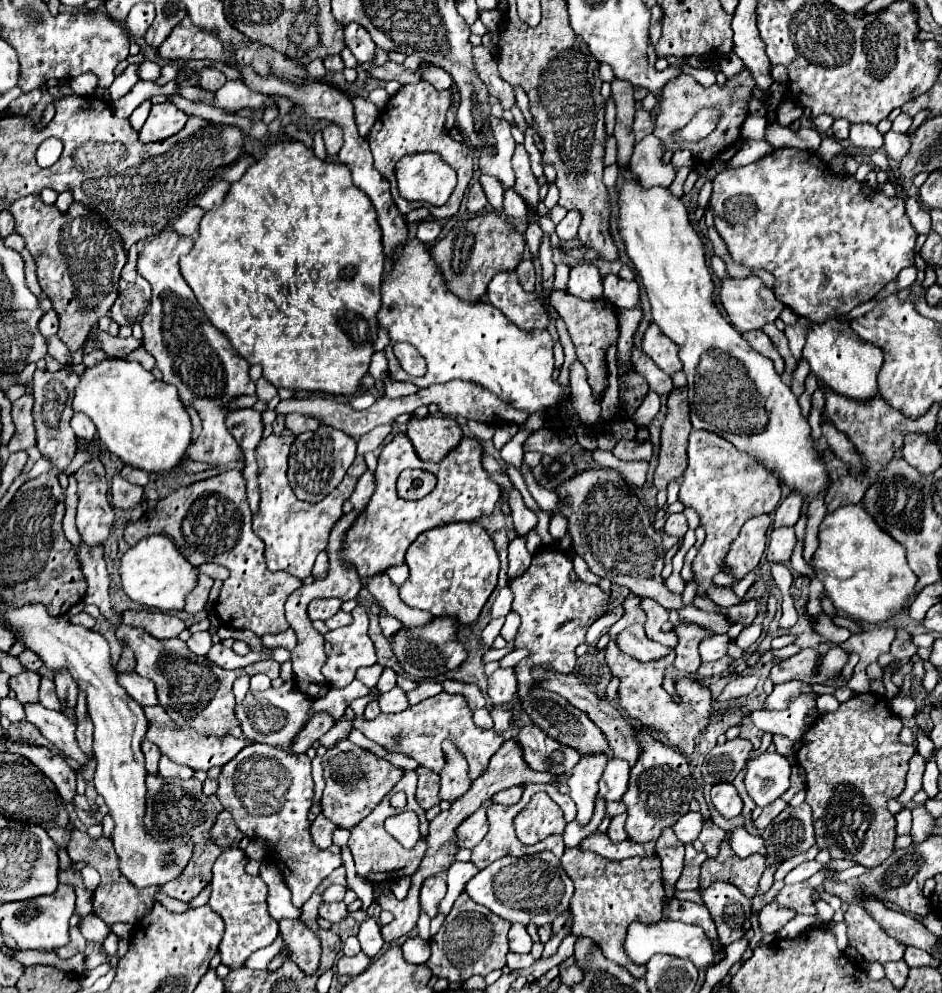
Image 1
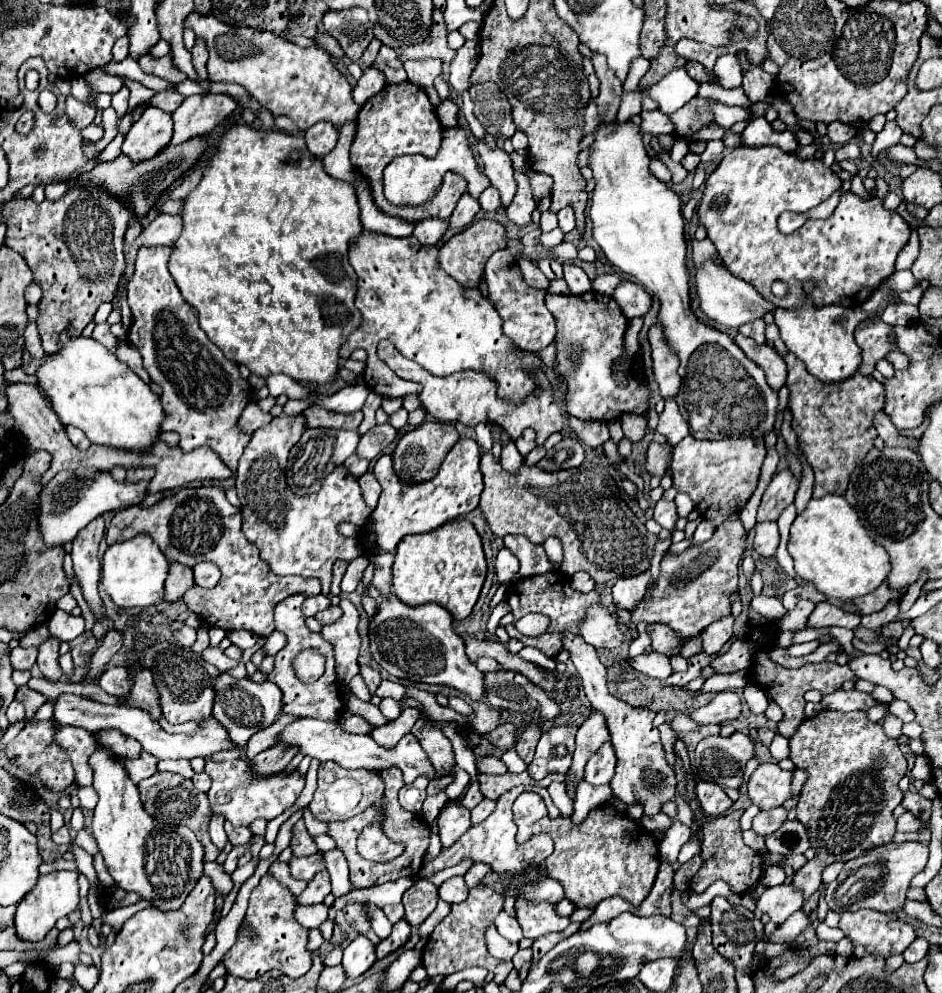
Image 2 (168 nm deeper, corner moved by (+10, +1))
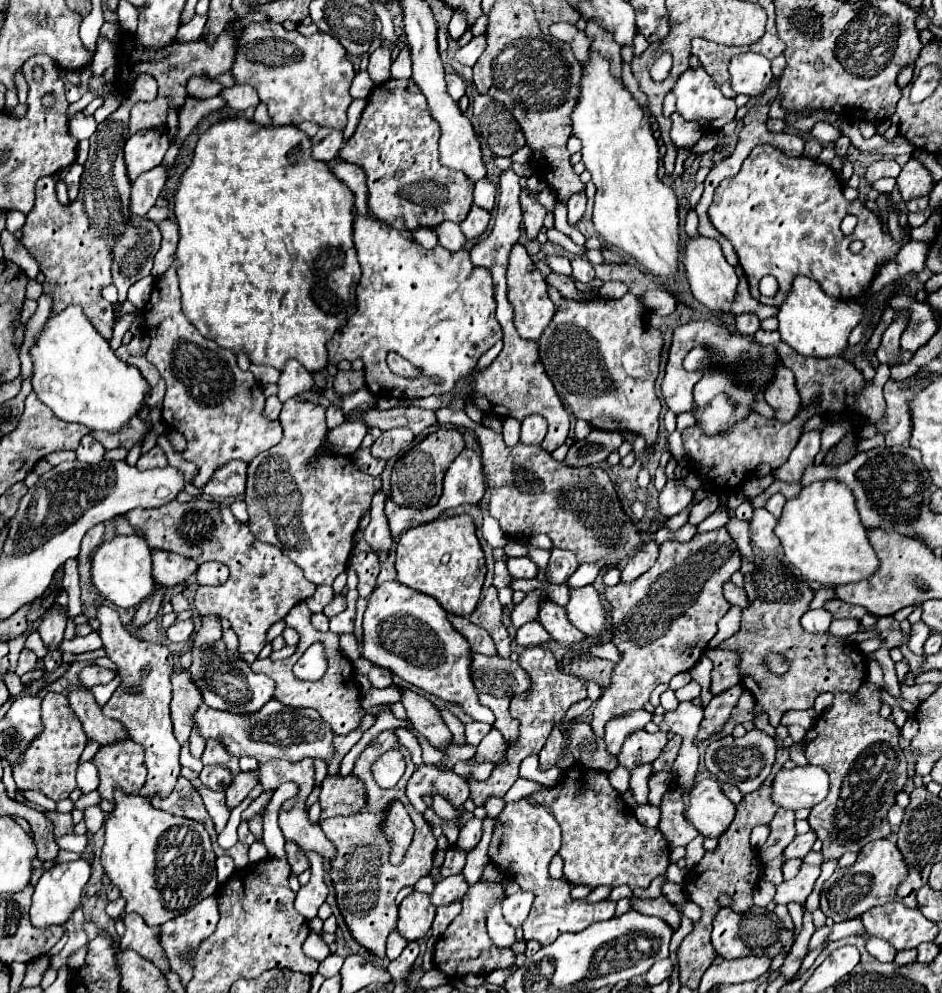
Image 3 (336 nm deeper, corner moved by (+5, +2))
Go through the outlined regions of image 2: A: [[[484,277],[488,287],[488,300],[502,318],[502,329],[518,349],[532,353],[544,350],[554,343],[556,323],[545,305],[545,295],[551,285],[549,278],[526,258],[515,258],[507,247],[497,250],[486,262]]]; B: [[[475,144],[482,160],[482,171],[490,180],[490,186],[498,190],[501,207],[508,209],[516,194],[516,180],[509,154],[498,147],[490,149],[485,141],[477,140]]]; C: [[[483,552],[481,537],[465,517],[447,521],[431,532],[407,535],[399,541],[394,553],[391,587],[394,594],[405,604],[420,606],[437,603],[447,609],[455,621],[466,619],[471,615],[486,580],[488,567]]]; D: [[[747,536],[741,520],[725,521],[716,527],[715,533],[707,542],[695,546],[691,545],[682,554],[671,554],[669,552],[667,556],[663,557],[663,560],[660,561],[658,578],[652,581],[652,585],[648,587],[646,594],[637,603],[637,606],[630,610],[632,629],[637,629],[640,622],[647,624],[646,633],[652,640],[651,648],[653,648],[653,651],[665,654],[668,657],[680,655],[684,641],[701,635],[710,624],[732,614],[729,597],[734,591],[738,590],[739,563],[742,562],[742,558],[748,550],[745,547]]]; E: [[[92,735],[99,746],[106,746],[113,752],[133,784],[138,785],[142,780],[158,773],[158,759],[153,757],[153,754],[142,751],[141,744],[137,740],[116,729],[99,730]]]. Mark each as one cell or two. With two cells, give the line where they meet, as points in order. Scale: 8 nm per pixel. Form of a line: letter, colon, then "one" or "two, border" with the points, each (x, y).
A: two, border (518, 259), (517, 264), (522, 277), (533, 287), (539, 287), (546, 291)
B: one
C: one
D: two, border (647, 625), (665, 624), (683, 641)
E: two, border (142, 751), (135, 758), (122, 755), (115, 756)

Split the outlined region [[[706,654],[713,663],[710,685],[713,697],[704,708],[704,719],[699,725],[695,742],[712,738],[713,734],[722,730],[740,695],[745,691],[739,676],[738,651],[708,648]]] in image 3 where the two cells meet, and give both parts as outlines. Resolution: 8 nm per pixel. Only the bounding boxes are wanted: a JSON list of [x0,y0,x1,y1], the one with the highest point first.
[[706,648,741,696],[695,684,744,742]]

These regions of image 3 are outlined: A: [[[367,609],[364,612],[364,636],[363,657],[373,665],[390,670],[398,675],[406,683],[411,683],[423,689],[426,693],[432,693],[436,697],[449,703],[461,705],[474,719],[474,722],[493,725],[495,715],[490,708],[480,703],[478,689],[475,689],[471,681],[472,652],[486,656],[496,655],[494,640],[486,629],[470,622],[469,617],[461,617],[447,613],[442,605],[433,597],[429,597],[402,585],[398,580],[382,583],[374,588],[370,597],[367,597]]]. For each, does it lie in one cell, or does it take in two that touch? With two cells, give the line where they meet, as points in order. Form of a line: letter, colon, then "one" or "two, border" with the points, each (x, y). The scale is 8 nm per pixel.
A: two, border (448, 613), (447, 619), (467, 640), (471, 652)

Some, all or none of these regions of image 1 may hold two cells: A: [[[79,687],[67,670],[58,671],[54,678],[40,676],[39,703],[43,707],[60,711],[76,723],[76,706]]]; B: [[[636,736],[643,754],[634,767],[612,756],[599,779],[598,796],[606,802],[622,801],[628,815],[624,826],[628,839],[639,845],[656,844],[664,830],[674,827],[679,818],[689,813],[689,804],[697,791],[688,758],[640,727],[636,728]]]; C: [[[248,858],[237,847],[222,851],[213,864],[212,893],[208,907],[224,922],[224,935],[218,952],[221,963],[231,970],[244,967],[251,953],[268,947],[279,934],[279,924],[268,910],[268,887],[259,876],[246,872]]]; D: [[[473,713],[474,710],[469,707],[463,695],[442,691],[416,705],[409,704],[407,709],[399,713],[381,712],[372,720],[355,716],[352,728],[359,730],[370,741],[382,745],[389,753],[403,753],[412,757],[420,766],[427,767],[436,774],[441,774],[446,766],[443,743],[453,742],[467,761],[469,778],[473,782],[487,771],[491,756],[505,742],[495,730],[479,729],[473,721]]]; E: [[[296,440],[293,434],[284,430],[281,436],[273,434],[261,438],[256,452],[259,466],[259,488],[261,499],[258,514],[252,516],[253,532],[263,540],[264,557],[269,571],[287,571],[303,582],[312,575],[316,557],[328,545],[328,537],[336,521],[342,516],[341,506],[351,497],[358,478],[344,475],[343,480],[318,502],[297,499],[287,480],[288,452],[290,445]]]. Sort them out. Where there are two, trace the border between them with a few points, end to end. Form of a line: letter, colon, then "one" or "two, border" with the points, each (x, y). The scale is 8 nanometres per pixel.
A: two, border (52, 679), (55, 694), (61, 704), (62, 711)
B: two, border (631, 767), (627, 784), (622, 800)
C: one
D: one
E: one

